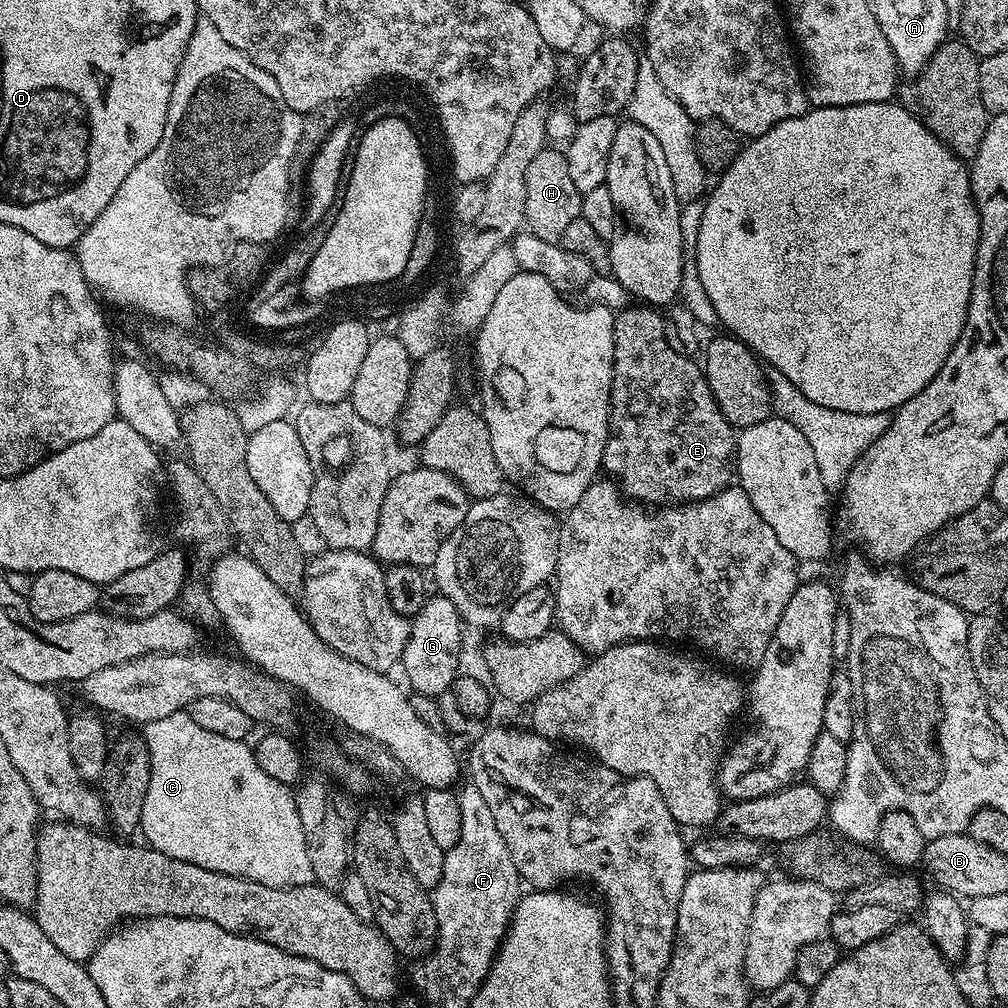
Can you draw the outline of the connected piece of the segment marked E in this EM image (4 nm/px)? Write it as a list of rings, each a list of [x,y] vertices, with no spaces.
[[[627,306],[612,318],[614,362],[603,471],[629,501],[641,506],[675,506],[705,500],[733,483],[734,429],[718,410],[703,367],[693,357],[670,350],[670,342],[664,337],[663,315],[652,306],[636,307],[640,308]]]

